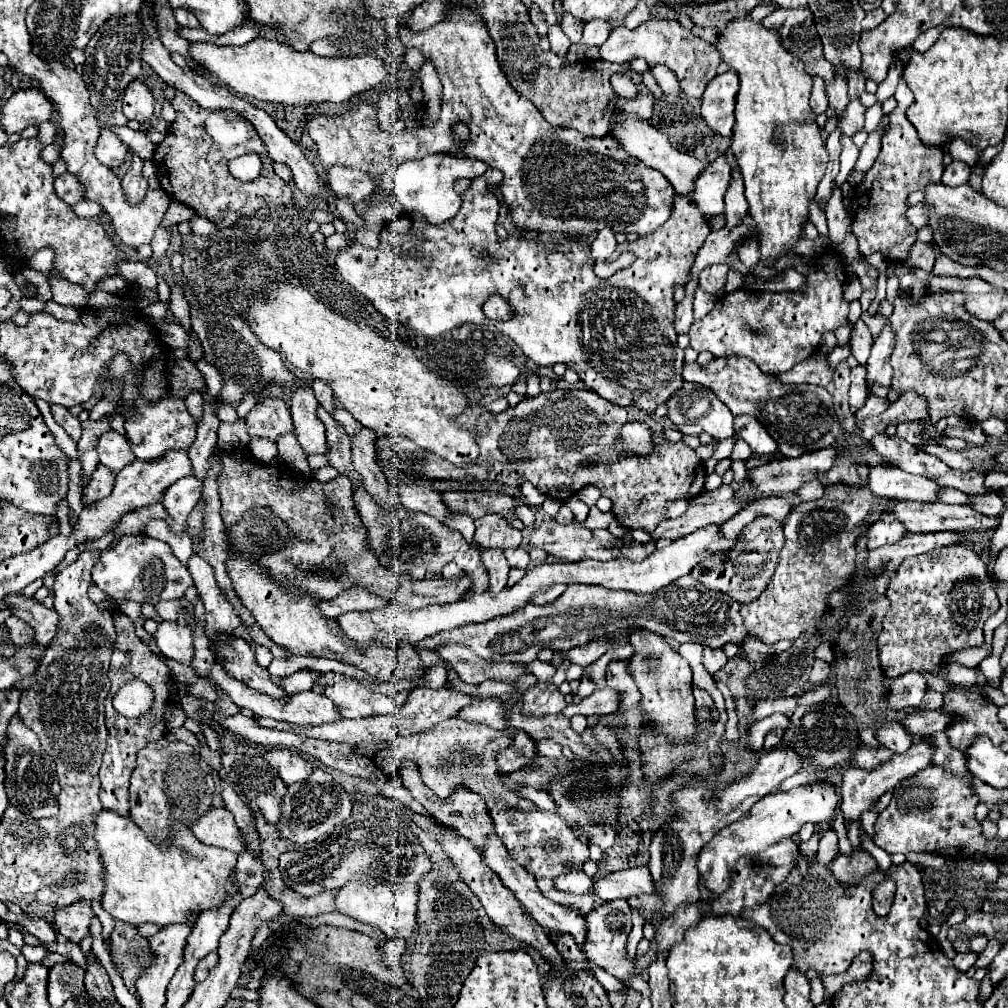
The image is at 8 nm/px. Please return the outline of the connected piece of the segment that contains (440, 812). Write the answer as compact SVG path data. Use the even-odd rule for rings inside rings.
M404 763L402 769L400 769L400 775L402 775L402 779L404 779L404 787L412 793L412 797L414 797L418 803L422 803L422 805L434 815L436 821L440 821L442 825L454 829L460 837L468 839L468 841L474 845L474 849L476 849L478 853L484 853L484 845L486 845L488 837L494 833L494 823L492 823L492 817L490 817L490 813L488 813L488 809L486 809L486 803L484 803L484 799L482 799L480 795L476 795L476 793L472 793L472 791L468 791L468 789L464 789L464 787L458 787L458 791L456 791L450 799L440 799L436 793L432 793L432 791L422 783L420 773L418 773L418 769L414 769L412 763Z

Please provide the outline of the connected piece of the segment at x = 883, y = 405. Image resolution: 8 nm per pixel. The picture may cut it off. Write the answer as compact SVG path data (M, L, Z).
M870 395L870 397L868 397L868 401L866 401L866 405L856 413L856 423L860 425L860 423L862 423L862 419L866 419L866 417L870 417L870 415L880 415L882 411L886 411L886 409L888 409L888 405L890 405L888 397Z

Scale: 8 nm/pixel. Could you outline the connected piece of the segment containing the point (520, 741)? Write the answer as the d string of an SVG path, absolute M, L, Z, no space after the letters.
M516 729L514 743L496 757L496 765L504 775L508 775L508 773L532 767L536 755L538 755L538 749L536 749L534 739L530 735L526 735L524 731Z

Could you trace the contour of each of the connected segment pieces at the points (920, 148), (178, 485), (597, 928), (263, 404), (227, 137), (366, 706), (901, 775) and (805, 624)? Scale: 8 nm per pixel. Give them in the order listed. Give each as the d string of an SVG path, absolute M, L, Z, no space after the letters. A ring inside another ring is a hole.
M900 81L896 93L896 109L890 113L890 133L882 137L882 149L874 167L866 173L862 185L856 187L858 211L852 223L852 231L858 237L860 253L872 255L880 251L890 261L904 261L912 243L916 241L916 229L904 219L906 197L912 192L924 190L925 187L941 182L944 172L942 167L942 149L926 147L916 135L916 129L906 119L906 107L912 103L912 93L904 81Z
M184 477L176 481L168 491L162 501L164 509L168 511L168 517L164 519L174 533L184 533L186 531L186 519L194 505L198 503L202 493L202 483L196 481L196 477Z
M614 899L614 901L608 901L606 905L592 909L586 915L586 923L588 923L586 957L618 979L630 977L630 969L634 969L634 961L626 961L626 939L628 939L628 933L632 929L628 901L626 899Z
M262 397L248 413L246 431L250 437L266 437L278 441L284 433L294 431L290 407L282 399Z
M176 91L174 99L172 99L172 107L176 109L176 121L170 125L164 141L156 147L154 159L152 159L156 165L160 185L166 193L170 193L170 199L190 205L200 217L206 217L208 221L212 221L218 227L232 227L242 217L254 217L258 213L258 209L264 205L278 207L278 205L288 205L292 201L292 187L274 173L274 169L272 169L274 161L270 161L264 141L258 137L256 129L250 123L246 123L242 117L238 117L230 111L202 109L184 91ZM246 153L258 153L262 159L262 171L252 181L234 179L228 171L228 161L234 157L246 155Z
M340 681L328 685L324 695L332 699L336 709L346 719L360 719L360 717L374 717L374 715L392 715L402 709L408 701L408 693L396 693L394 697L372 693L364 689L356 681Z
M924 737L918 744L912 745L906 753L894 754L894 757L888 763L880 765L878 769L874 771L864 771L856 765L850 765L846 771L844 771L844 781L842 781L842 805L840 809L844 811L844 817L846 821L854 821L854 819L860 819L860 815L864 811L870 811L876 801L888 791L888 789L894 789L894 785L898 785L898 781L906 779L906 777L912 777L914 773L918 773L918 769L924 769L926 765L930 765L930 737Z
M842 485L826 487L824 497L818 501L808 501L792 507L790 515L784 521L786 543L782 547L782 553L778 555L778 567L770 583L756 601L742 605L740 609L746 629L756 637L762 637L762 641L776 643L780 639L798 639L810 627L816 627L816 621L820 621L830 609L828 597L836 591L842 591L848 579L852 577L854 557L856 557L856 553L852 553L852 545L856 543L858 533L862 533L864 521L874 523L874 519L878 519L888 509L892 509L890 499L880 499L868 489L842 489Z

